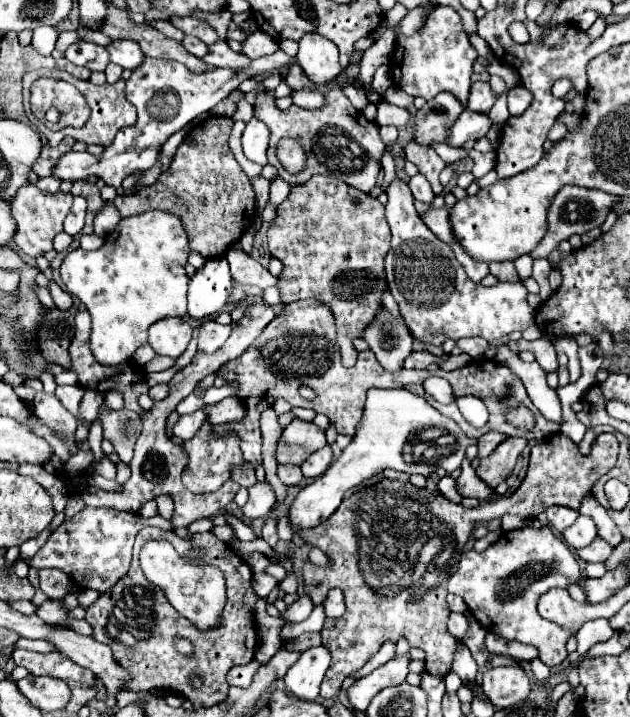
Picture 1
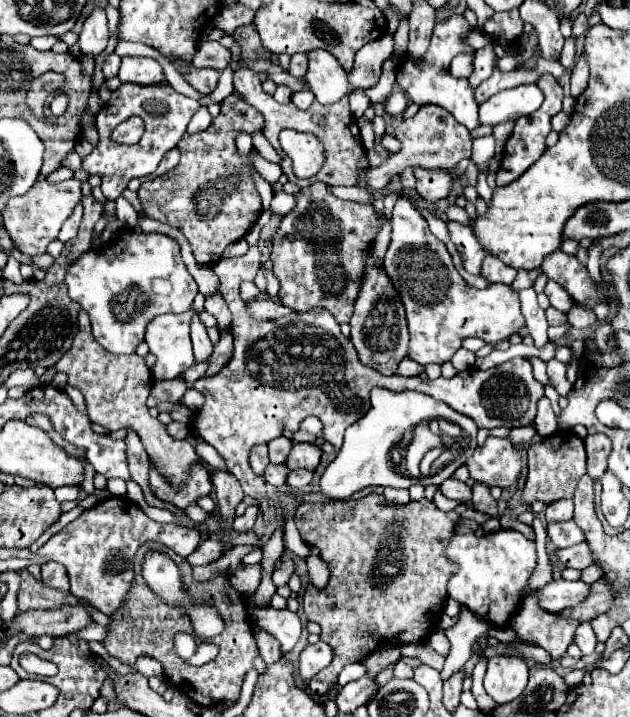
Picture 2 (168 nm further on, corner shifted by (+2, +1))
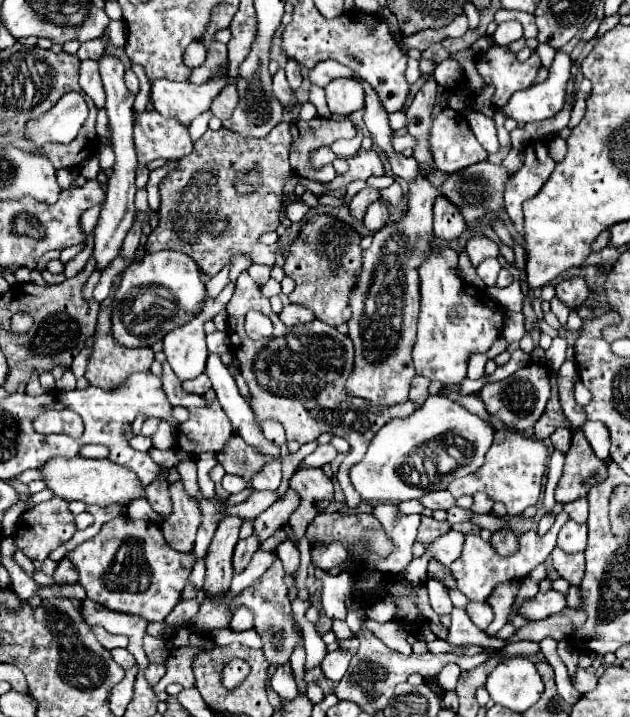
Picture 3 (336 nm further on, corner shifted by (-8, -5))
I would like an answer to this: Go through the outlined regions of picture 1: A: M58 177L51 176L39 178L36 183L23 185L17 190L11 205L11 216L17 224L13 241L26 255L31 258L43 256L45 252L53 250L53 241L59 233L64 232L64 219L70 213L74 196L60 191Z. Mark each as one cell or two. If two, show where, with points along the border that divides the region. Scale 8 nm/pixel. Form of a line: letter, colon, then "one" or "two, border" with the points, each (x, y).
A: two, border (33, 184), (46, 192), (59, 190)

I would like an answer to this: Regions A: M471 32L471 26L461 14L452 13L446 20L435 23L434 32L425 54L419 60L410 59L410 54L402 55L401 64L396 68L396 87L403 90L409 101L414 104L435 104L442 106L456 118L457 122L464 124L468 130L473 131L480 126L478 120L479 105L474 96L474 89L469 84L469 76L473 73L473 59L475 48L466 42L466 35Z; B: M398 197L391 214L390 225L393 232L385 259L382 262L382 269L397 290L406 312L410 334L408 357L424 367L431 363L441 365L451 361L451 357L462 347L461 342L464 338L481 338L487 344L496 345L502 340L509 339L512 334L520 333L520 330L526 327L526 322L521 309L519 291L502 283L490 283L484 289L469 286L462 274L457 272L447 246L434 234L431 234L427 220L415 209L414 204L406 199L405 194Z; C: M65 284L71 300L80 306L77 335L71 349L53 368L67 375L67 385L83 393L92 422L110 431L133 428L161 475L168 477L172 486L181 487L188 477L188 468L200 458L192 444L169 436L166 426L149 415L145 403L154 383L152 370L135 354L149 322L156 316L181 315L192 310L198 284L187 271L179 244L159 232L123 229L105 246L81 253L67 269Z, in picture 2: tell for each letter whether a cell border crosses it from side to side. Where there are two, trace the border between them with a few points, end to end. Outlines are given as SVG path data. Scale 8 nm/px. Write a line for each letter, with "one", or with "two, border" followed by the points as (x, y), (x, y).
A: two, border (473, 55), (460, 53), (449, 64), (449, 70), (455, 76), (467, 79)
B: one
C: two, border (80, 309), (90, 319), (93, 338), (105, 350), (117, 354), (134, 353)

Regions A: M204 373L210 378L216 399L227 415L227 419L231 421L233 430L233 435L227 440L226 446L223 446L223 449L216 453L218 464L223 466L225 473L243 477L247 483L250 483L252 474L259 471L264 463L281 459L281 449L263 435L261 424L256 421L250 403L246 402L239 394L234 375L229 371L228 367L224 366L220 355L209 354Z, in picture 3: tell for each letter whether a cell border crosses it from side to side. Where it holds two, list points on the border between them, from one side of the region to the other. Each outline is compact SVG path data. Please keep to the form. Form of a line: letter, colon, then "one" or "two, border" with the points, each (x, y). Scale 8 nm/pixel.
A: two, border (233, 433), (236, 433), (256, 452), (271, 459)

